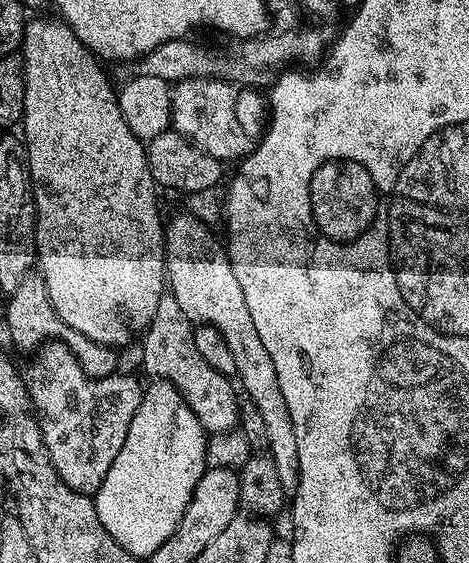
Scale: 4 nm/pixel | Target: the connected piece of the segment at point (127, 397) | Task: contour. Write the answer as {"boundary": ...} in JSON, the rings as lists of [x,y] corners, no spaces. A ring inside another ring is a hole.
{"boundary":[[[53,340],[43,344],[33,353],[34,369],[30,372],[30,380],[28,376],[28,395],[38,418],[44,446],[58,478],[73,492],[93,494],[104,482],[104,474],[108,474],[108,466],[112,466],[116,454],[120,454],[120,446],[124,446],[128,426],[132,426],[132,414],[136,414],[140,406],[143,385],[137,384],[135,377],[130,374],[91,378],[80,366],[78,357],[70,346]]]}

